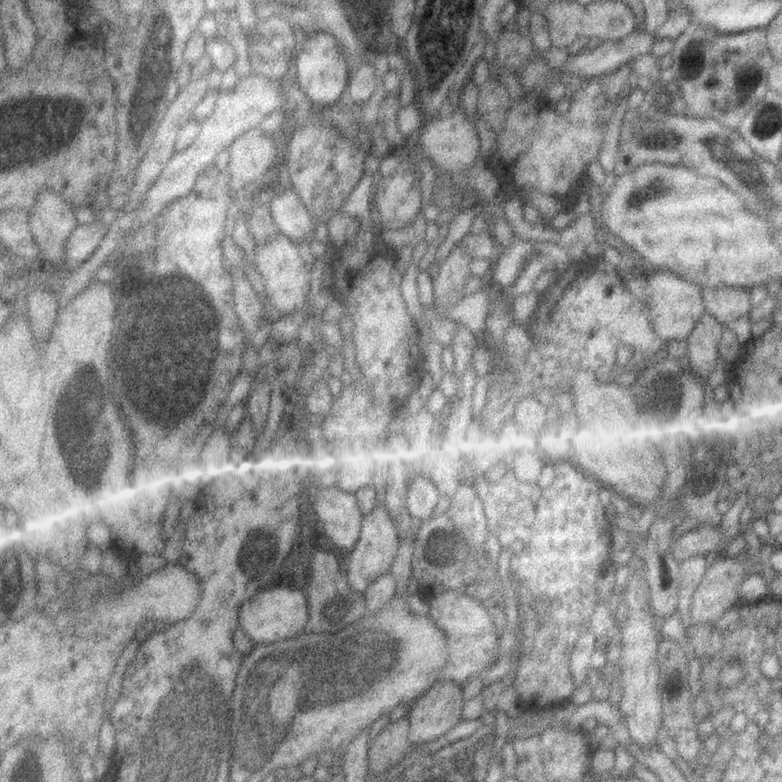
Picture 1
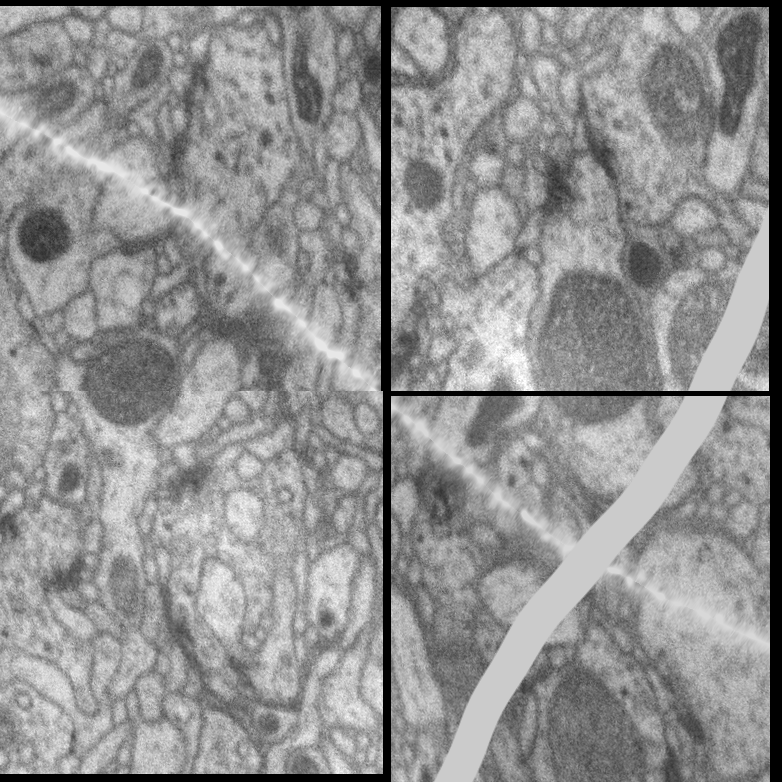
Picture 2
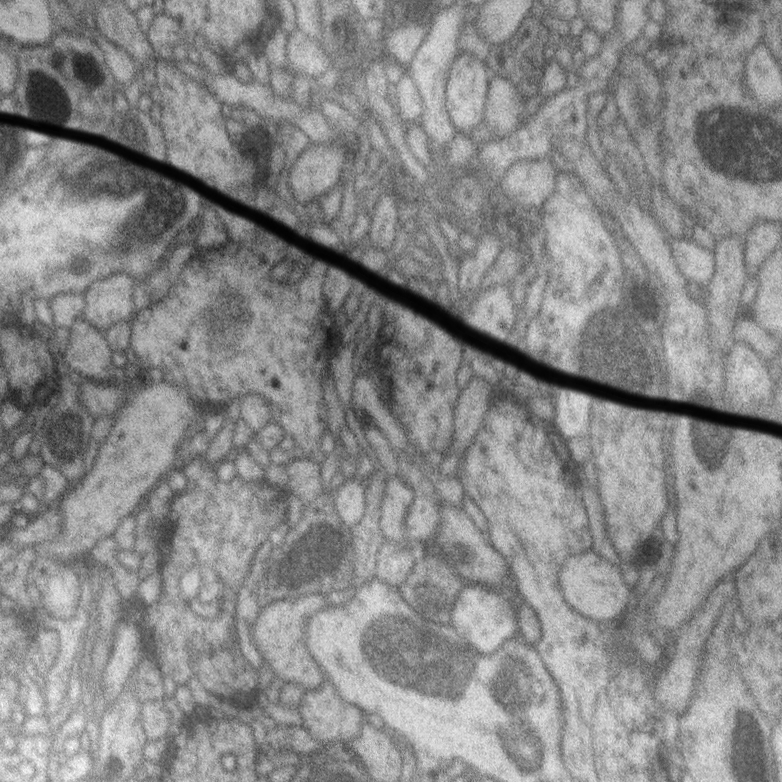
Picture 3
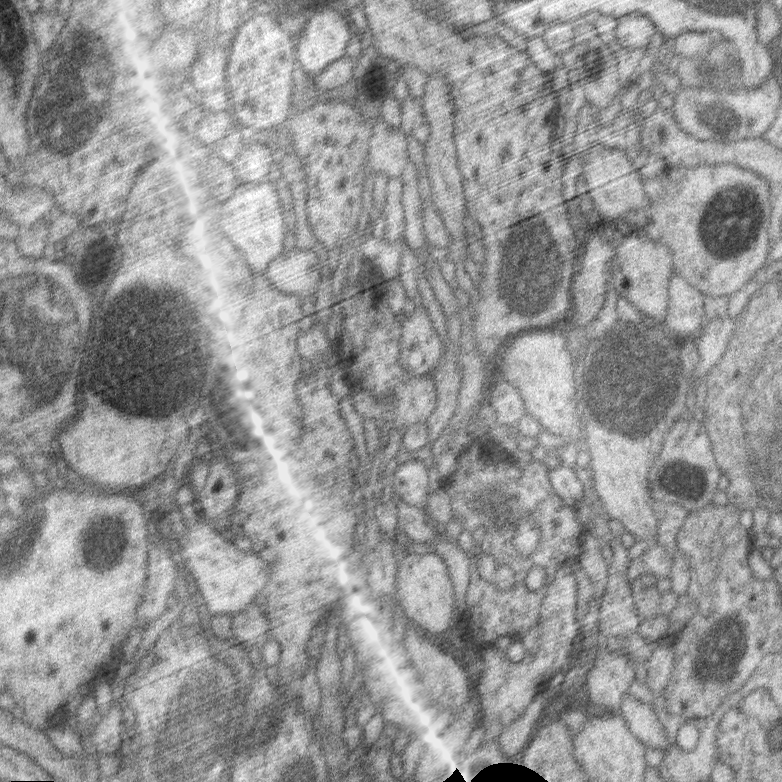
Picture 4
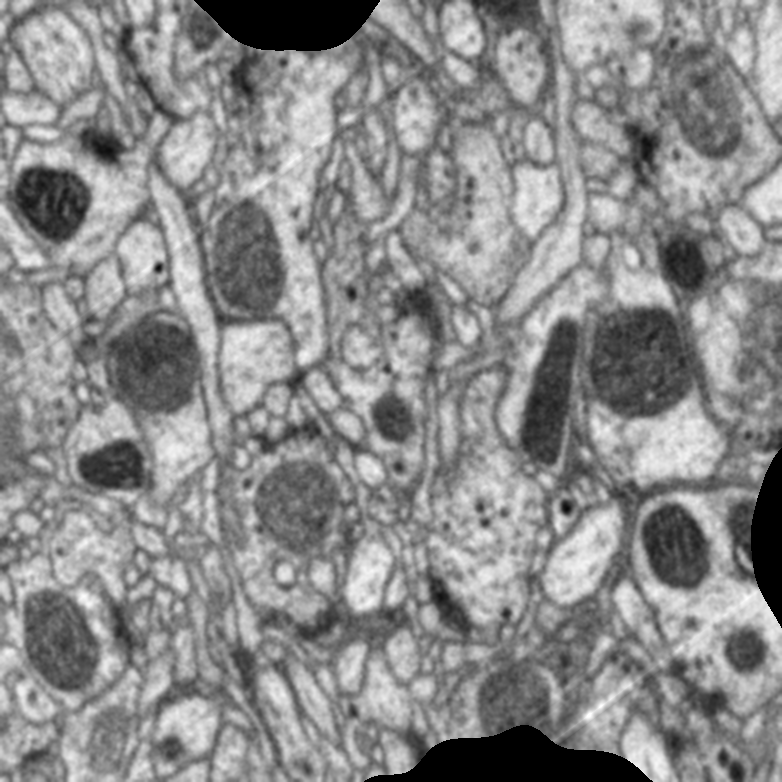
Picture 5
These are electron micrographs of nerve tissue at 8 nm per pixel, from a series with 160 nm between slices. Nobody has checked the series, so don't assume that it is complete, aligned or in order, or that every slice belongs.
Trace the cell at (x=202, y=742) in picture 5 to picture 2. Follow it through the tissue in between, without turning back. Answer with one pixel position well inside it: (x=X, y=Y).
(x=157, y=753)

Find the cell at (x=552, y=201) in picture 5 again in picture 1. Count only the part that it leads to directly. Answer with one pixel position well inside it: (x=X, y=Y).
(x=287, y=279)

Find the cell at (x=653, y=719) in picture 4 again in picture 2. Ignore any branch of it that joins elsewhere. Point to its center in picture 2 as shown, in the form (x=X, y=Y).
(x=92, y=763)

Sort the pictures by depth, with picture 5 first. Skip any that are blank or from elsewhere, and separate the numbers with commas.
5, 4, 2, 1, 3

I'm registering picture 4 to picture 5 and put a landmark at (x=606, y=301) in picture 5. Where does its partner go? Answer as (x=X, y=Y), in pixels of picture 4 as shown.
(x=173, y=294)

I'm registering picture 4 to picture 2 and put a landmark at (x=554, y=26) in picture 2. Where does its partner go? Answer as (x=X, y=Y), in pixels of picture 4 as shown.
(x=196, y=39)

